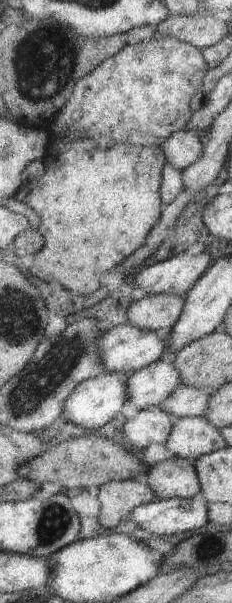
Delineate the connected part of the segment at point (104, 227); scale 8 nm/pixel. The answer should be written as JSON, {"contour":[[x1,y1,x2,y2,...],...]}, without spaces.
{"contour":[[80,140,72,144,70,150,62,152,58,144,51,141,48,149,50,156,46,162,45,171,37,179,22,182,17,190,16,199,27,204,39,216,42,216,42,226,39,231,46,238,46,246,35,254,32,274,46,282,60,282,72,294,90,294,100,288,98,277,106,270,112,270,118,262,131,257,159,223,163,215,163,200,161,188,163,170,167,156,162,147,149,146,116,146,110,152,102,152,96,148,92,140]]}

